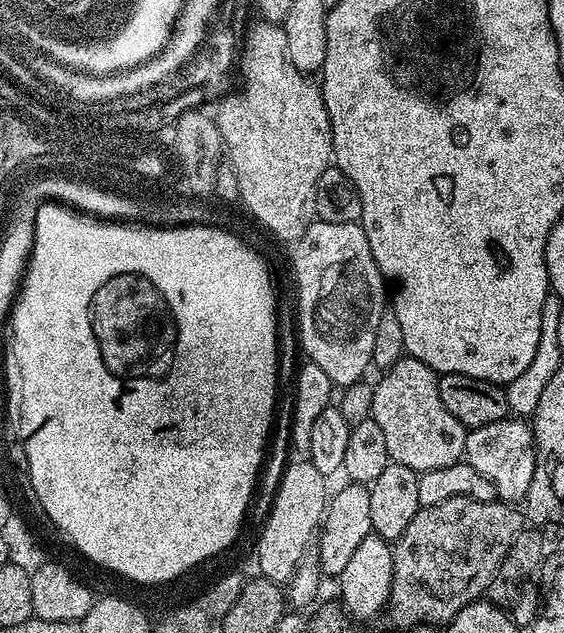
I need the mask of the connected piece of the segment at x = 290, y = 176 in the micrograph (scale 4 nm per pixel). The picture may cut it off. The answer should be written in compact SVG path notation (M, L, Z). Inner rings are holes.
M257 22L257 25L246 34L243 39L243 58L239 62L239 79L244 83L243 90L227 99L224 102L224 107L221 108L220 121L221 130L225 133L225 138L229 142L230 153L233 156L233 162L237 165L237 170L233 176L237 179L237 185L241 191L239 200L240 203L245 203L249 207L249 212L262 224L265 228L270 228L275 235L281 240L290 240L296 242L300 240L301 236L309 229L310 224L315 219L317 211L317 189L321 182L321 176L325 173L325 169L330 167L333 160L333 135L331 134L331 122L327 114L327 106L325 99L321 97L321 89L316 83L313 84L306 73L300 72L289 61L287 50L287 38L285 37L282 25L266 24L264 22Z

